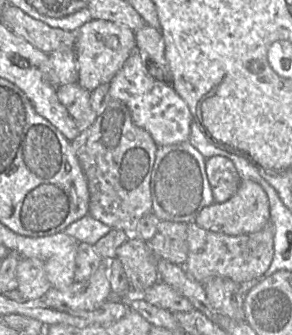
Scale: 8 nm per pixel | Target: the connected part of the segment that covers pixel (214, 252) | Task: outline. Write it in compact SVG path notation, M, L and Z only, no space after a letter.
M269 220L258 232L230 236L189 223L187 243L188 253L183 267L194 280L205 284L213 277L226 277L241 284L260 277L268 270L274 255L274 226Z

